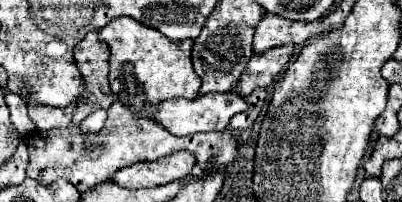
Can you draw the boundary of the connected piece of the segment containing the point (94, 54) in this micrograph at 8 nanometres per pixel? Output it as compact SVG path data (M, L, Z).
M98 31L88 33L76 45L76 63L80 63L80 73L84 75L84 93L98 93L98 103L80 101L74 111L72 123L80 123L96 109L106 109L114 99L108 87L108 45L98 41Z

